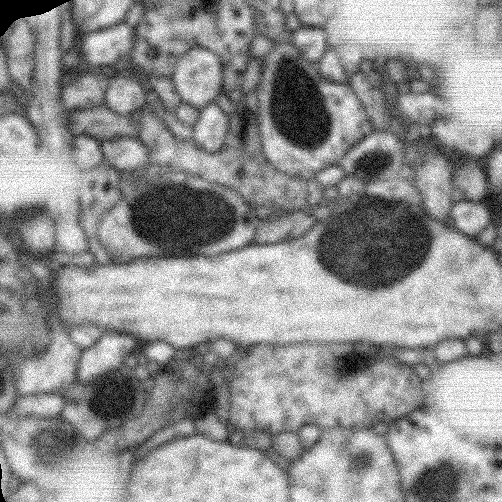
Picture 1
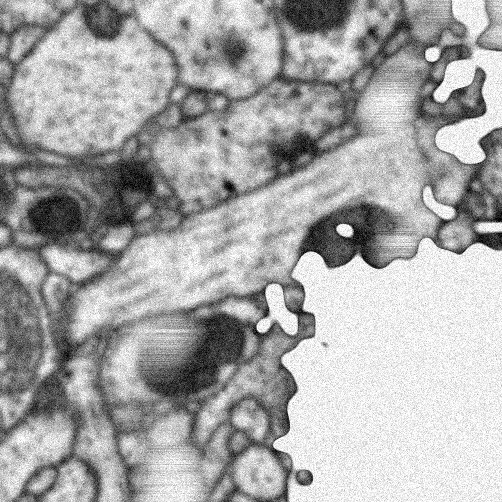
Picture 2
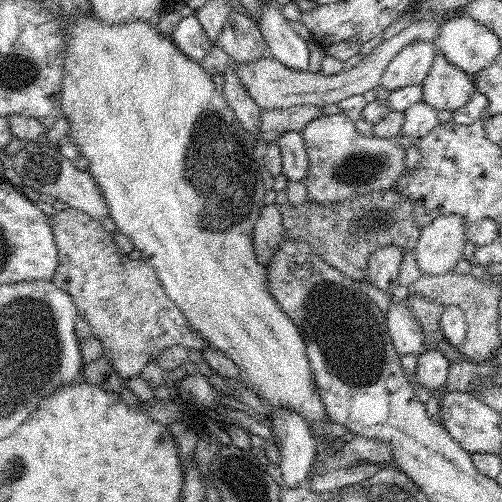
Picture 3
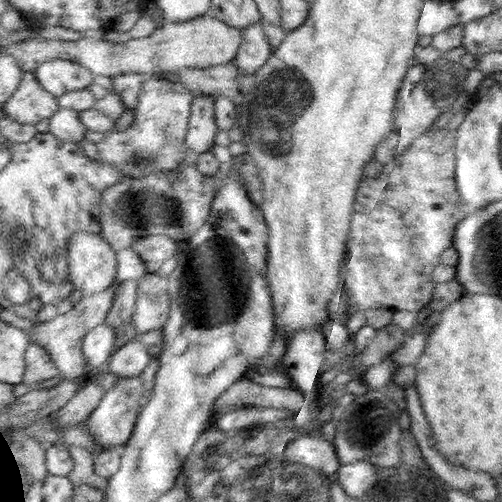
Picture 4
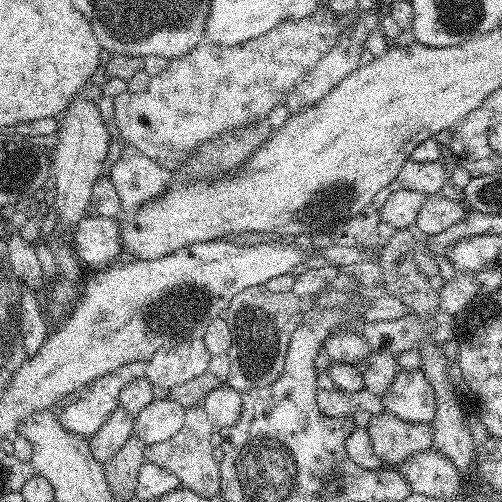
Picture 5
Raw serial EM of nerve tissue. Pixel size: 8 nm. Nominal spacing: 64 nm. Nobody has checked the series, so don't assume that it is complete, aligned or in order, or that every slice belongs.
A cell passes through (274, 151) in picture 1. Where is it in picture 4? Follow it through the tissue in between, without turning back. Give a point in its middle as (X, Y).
(154, 142)

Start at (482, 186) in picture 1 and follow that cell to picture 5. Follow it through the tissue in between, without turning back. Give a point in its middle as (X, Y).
(437, 214)

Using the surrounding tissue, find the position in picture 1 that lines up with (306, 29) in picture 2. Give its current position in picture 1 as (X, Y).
(418, 466)

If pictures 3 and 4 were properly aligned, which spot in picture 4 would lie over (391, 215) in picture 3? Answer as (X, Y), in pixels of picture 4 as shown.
(125, 208)

